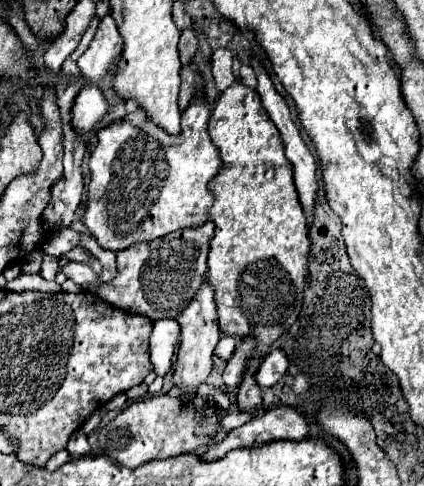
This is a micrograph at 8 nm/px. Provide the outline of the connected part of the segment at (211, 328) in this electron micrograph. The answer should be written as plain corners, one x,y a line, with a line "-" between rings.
208,282
200,286
200,290
194,294
190,304
176,316
176,322
180,324
180,346
178,346
178,360
174,370
174,384
182,388
182,396
194,394
196,388
210,376
212,372
212,352
220,340
218,330
218,314
214,306
214,290

